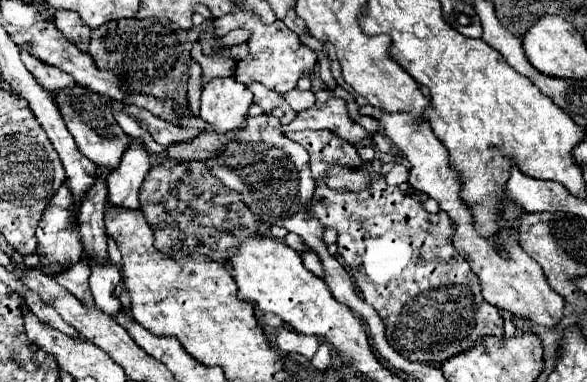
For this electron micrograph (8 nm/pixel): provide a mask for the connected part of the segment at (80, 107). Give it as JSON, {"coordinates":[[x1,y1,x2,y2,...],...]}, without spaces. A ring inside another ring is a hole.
{"coordinates":[[74,85,74,87,60,91,54,101,56,101,56,105,62,113,62,119,68,127,68,131,72,133,78,149,82,151,82,155,86,155,92,163,96,163,100,167,108,167,108,169,118,167,120,157,122,157,130,137,120,129,112,111,100,101,100,95,96,95,94,91,88,91,86,87]]}

